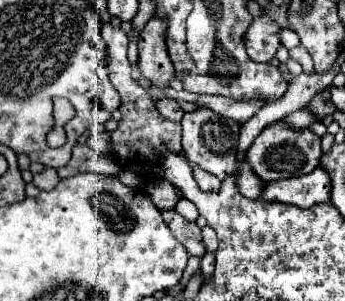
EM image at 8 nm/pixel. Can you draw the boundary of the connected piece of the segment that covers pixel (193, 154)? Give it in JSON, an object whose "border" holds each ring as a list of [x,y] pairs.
{"border":[[[200,108],[192,114],[184,114],[182,118],[182,152],[186,156],[186,160],[190,164],[196,164],[198,168],[218,176],[218,180],[226,180],[228,176],[236,176],[236,184],[240,188],[240,194],[246,198],[260,198],[266,182],[260,180],[250,164],[246,162],[246,158],[242,162],[238,162],[238,132],[240,132],[240,124],[236,120],[224,118],[224,116],[216,116],[214,112]]]}

